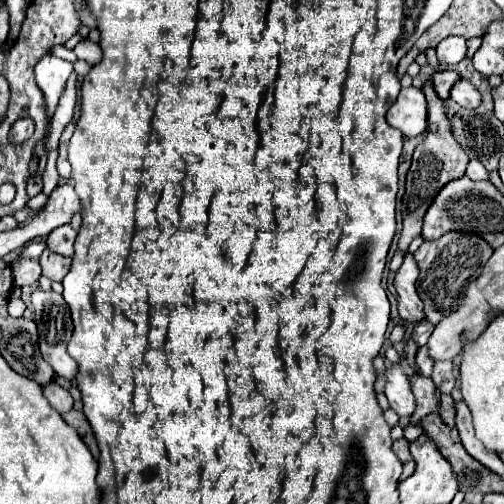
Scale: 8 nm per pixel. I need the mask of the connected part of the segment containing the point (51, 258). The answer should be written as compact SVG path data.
M44 250L42 256L40 256L40 264L42 264L42 274L48 276L50 280L56 280L56 282L62 282L62 278L66 276L66 272L70 270L70 262L72 258L70 256L62 256L62 254L56 254L52 250Z

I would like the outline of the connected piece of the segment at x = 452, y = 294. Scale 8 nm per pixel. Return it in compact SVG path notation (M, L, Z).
M448 232L438 240L424 242L414 252L414 260L420 270L418 284L416 284L418 296L424 302L426 318L432 324L438 324L440 318L460 308L466 286L478 278L480 270L484 268L490 256L492 256L492 248L488 246L488 242L478 238L476 234L466 234L466 232Z

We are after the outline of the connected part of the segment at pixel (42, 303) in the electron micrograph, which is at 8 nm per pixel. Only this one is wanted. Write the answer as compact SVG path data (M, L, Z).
M36 290L30 296L34 306L34 322L40 334L40 352L44 360L54 368L58 376L72 380L78 372L76 362L66 352L66 344L70 342L72 334L72 320L70 310L64 298L56 292Z

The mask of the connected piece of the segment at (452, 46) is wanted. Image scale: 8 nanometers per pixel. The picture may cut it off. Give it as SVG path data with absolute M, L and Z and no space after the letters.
M460 36L444 38L438 44L436 52L438 52L440 64L444 64L444 66L456 66L458 62L462 62L466 58L466 38L460 38Z

